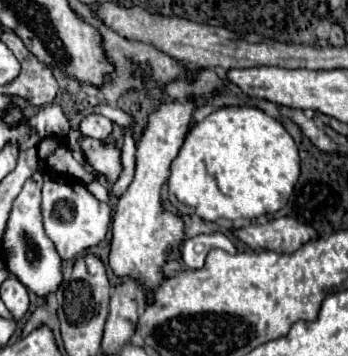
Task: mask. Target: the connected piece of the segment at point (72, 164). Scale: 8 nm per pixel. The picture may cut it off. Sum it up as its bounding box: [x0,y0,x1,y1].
[46,143,94,183]

